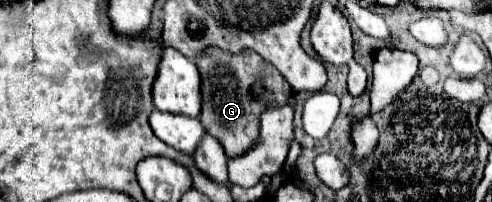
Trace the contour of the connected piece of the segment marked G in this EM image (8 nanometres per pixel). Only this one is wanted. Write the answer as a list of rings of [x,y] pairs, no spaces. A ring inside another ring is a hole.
[[[219,49],[205,51],[195,59],[201,73],[201,93],[203,93],[203,109],[199,121],[203,129],[213,135],[225,149],[227,159],[245,155],[259,139],[259,117],[269,107],[287,105],[291,97],[291,85],[271,67],[271,63],[263,61],[255,51],[243,51],[243,55],[231,55]],[[253,85],[263,85],[263,93],[255,95]]]

